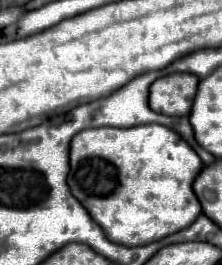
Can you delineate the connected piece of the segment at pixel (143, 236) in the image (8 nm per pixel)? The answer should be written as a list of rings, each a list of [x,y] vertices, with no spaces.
[[[143,124],[133,128],[89,128],[71,140],[71,172],[67,184],[73,196],[87,208],[91,218],[103,228],[105,236],[123,246],[143,246],[157,242],[185,226],[201,214],[201,202],[193,192],[193,182],[203,170],[195,150],[171,128]]]

